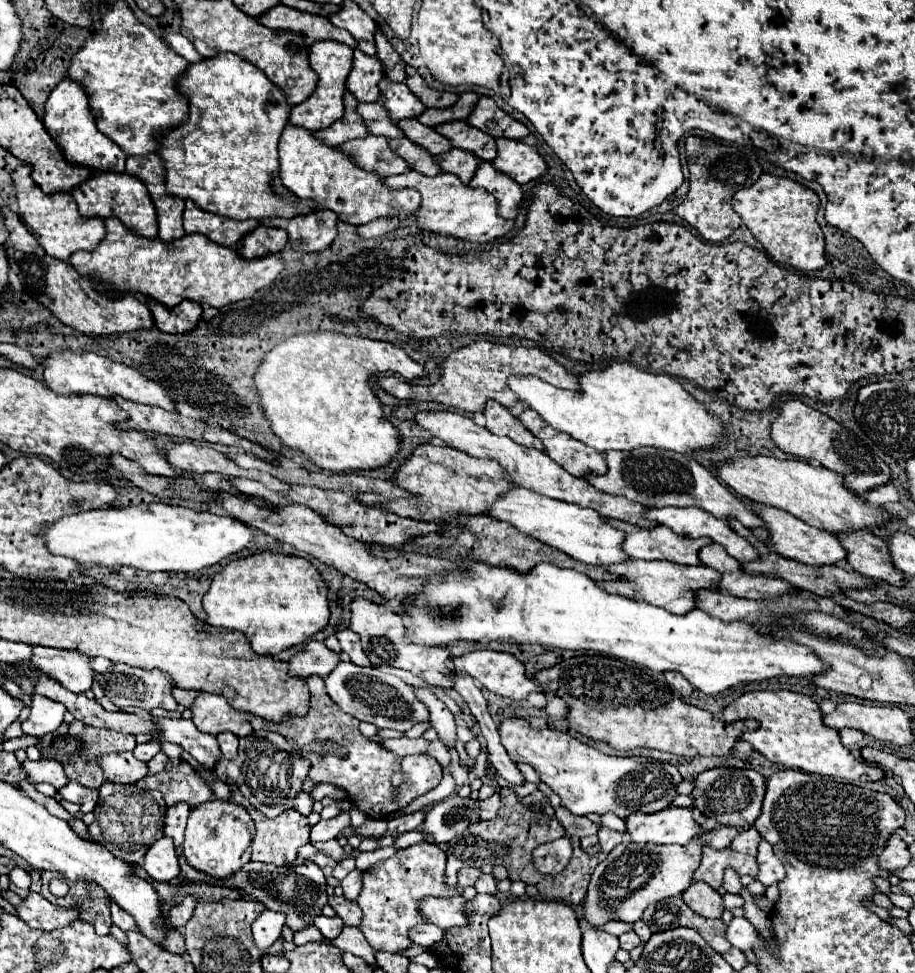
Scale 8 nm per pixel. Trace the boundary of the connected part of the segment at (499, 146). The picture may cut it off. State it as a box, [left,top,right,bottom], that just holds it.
[492,139,546,185]

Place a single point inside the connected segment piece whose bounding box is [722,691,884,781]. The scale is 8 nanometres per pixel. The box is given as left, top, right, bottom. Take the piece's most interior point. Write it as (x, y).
(792, 732)

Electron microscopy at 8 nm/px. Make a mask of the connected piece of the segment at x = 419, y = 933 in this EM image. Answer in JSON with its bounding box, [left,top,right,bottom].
[408,925,444,947]

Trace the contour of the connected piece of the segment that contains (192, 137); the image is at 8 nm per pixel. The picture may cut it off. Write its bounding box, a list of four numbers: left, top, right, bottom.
[158,53,316,219]

